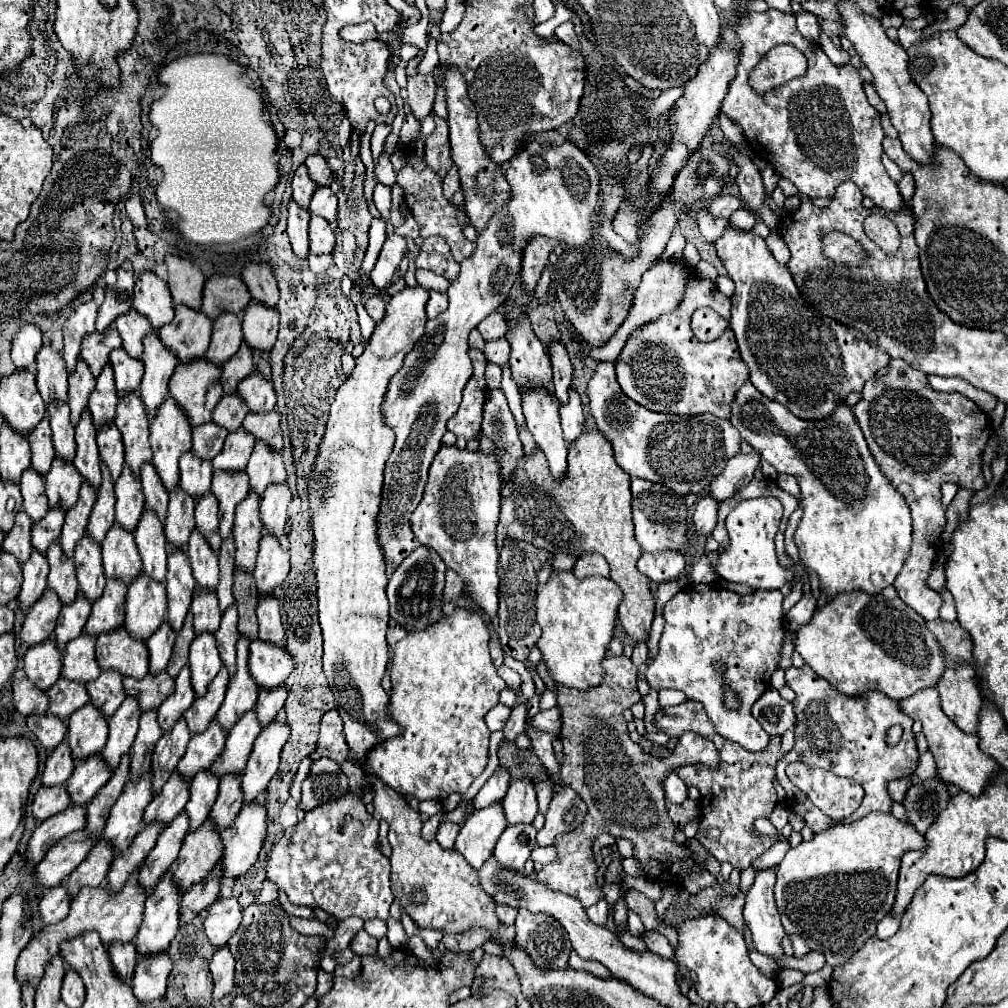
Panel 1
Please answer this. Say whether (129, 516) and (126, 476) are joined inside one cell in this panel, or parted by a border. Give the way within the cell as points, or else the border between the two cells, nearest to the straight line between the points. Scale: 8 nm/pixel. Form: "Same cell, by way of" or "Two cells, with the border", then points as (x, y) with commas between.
Same cell, by way of (123, 512)

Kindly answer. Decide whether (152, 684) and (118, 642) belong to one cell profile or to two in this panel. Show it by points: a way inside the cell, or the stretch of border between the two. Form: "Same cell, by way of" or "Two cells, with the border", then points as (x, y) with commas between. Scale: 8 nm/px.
Two cells, with the border (124, 676), (134, 677), (134, 680), (143, 680), (143, 677), (146, 677), (149, 673)

